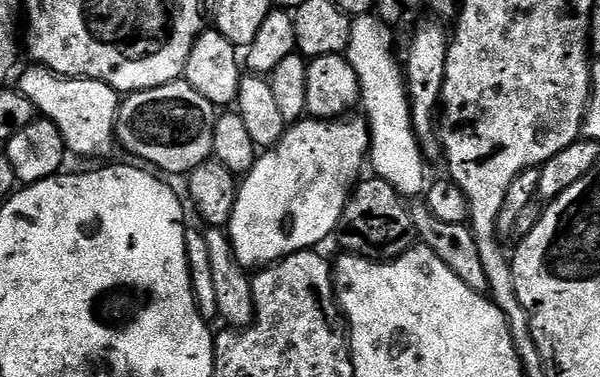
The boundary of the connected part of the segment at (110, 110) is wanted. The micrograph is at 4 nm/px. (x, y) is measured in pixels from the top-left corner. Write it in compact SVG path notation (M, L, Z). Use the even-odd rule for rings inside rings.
M32 65L29 66L29 68L29 71L21 77L20 83L18 83L18 89L26 97L30 97L30 101L36 106L37 112L39 112L39 114L43 116L43 118L49 119L50 122L60 130L60 132L62 133L62 137L64 138L65 148L67 148L67 150L71 152L71 154L73 151L74 154L85 155L85 157L88 159L100 159L96 161L107 160L104 158L106 158L112 150L117 150L118 147L118 140L116 138L116 115L120 111L120 104L122 102L121 96L110 85L106 85L105 83L103 83L102 81L98 81L97 79L70 79L67 75L57 75L56 72L49 71L47 67L42 67L39 65Z

